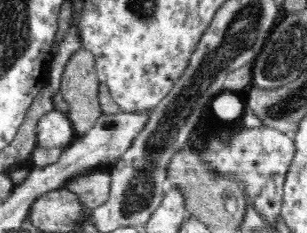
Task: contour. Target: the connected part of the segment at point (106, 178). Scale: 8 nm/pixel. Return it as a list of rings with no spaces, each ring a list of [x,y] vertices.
[[[96,167],[80,176],[75,176],[66,182],[67,189],[81,199],[86,209],[95,209],[109,201],[111,195],[111,181],[109,169]]]

